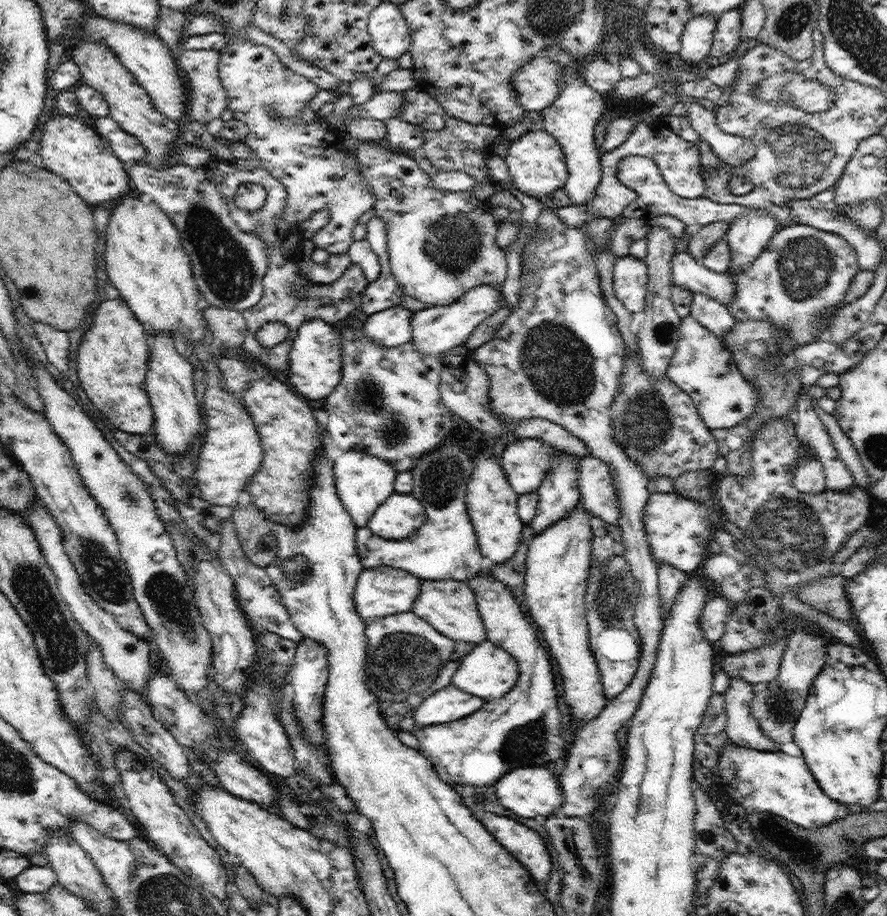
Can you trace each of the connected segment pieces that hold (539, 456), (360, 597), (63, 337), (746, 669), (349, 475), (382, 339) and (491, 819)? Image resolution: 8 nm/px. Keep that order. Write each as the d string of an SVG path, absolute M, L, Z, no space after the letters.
M522 439L504 448L500 464L514 492L521 495L537 492L548 469L554 467L554 459L562 453L566 452L556 450L540 440Z
M392 566L366 568L360 574L353 596L356 613L362 617L364 624L368 624L376 617L411 611L414 600L420 594L420 584L422 584L420 579L404 569Z
M34 324L34 331L37 338L42 343L47 360L60 372L68 370L70 340L66 332L54 330L48 324Z
M779 637L770 646L752 652L726 655L717 662L717 670L722 668L731 679L744 678L754 686L767 684L779 675L784 647L786 638Z
M346 451L334 461L336 494L358 528L366 527L378 506L395 492L396 477L396 468L392 467L388 461L372 456L370 453Z
M402 305L368 315L365 334L378 345L396 347L411 342L413 311Z
M492 812L482 814L482 824L506 851L522 862L532 878L546 884L555 857L550 856L538 832L512 818Z

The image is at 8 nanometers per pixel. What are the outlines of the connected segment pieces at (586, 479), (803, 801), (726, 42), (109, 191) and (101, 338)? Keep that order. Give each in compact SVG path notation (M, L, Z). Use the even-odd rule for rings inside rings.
M574 456L578 459L578 486L582 505L591 515L608 524L620 522L620 501L612 481L610 467L598 457Z
M728 741L720 751L717 772L723 785L720 788L735 804L740 804L748 813L764 813L766 815L771 813L807 829L828 824L845 811L840 804L831 800L819 788L802 755L790 756L781 750L778 752L759 751L738 745L734 741Z
M734 7L717 17L716 30L713 34L710 57L729 54L737 48L742 40L742 14L740 8Z
M82 113L74 116L58 114L44 124L37 160L50 172L62 176L90 206L102 206L110 200L120 201L133 190L122 161L107 140L93 128L90 118Z
M122 298L106 300L96 310L94 326L82 338L77 352L77 372L84 392L118 433L143 436L154 427L152 405L146 388L151 356L150 335L136 320L136 315L126 308Z

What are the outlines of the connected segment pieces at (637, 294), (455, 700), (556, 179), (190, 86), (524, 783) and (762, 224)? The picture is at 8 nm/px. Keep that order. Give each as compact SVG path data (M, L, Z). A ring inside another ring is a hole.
M626 253L614 261L613 289L616 298L629 312L644 312L649 281L645 260Z
M446 686L438 692L433 692L425 698L416 710L416 722L430 726L452 722L476 712L483 704L484 699L464 692L456 686Z
M546 130L528 131L524 136L511 141L502 151L508 166L508 174L516 189L528 196L540 199L563 188L568 178L568 169L564 152L554 136Z
M212 49L183 50L177 53L175 60L187 86L187 113L194 122L208 122L206 128L211 135L219 134L224 128L220 114L228 108L227 93L219 77L219 52Z
M551 766L516 768L514 772L511 771L502 776L502 779L495 784L496 797L500 800L500 804L518 816L524 818L551 817L562 807L563 795L559 776L555 774Z
M748 209L744 215L734 217L725 236L732 253L728 274L750 267L749 264L760 256L779 227L776 217L764 209Z

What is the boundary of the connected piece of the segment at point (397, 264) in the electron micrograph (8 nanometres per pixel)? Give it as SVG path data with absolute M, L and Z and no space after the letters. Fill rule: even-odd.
M359 141L355 150L360 173L375 194L374 215L384 221L387 230L392 274L407 296L425 302L428 307L448 306L478 284L502 286L506 278L506 253L496 240L499 224L493 215L496 206L487 199L480 200L474 191L444 191L434 187L413 154L390 152L376 141Z

